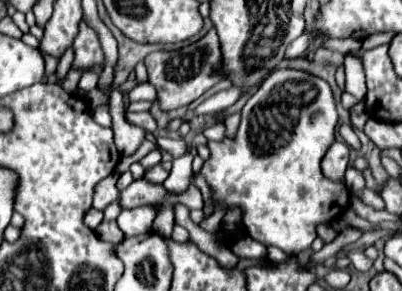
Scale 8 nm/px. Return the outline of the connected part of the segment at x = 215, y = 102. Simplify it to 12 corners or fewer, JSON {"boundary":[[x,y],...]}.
{"boundary":[[236,89],[220,91],[196,107],[196,115],[210,115],[232,107]]}

